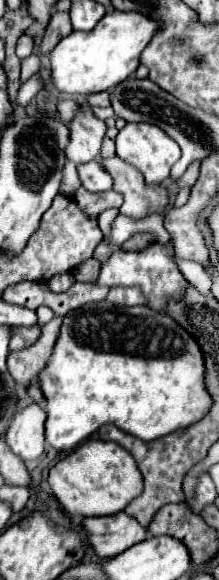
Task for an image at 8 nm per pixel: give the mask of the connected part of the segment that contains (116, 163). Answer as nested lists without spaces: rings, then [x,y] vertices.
[[[119,157],[101,159],[103,169],[113,177],[113,189],[123,195],[121,213],[131,219],[145,219],[153,213],[161,213],[169,205],[167,189],[161,185],[147,185],[143,175]]]

